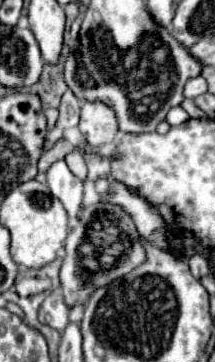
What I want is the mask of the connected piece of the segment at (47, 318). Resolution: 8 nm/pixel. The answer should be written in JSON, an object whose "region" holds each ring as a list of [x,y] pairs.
{"region":[[[58,288],[50,296],[46,296],[46,300],[42,302],[38,318],[42,324],[48,324],[48,326],[62,332],[68,324],[68,312],[70,312],[70,308],[64,302],[64,296],[60,294],[60,288]]]}

